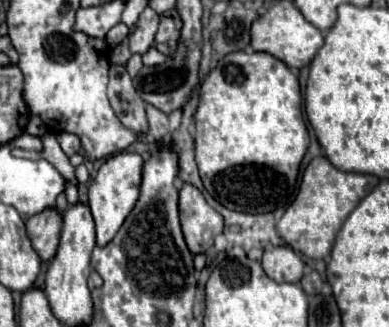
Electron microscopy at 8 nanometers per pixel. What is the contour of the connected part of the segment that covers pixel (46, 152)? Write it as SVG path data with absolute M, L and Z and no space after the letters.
M53 133L41 137L43 141L43 157L69 181L73 183L75 181L75 167L69 163L69 157L63 153L63 149L59 147L57 139Z

